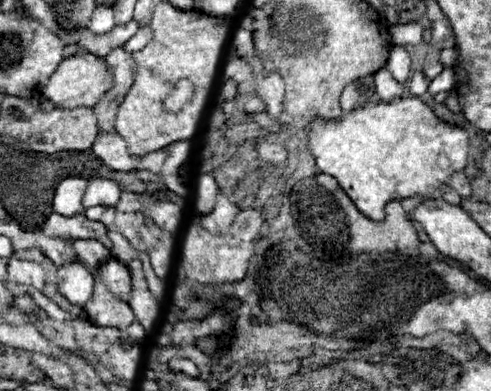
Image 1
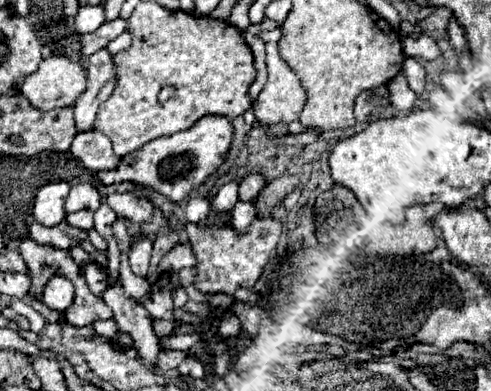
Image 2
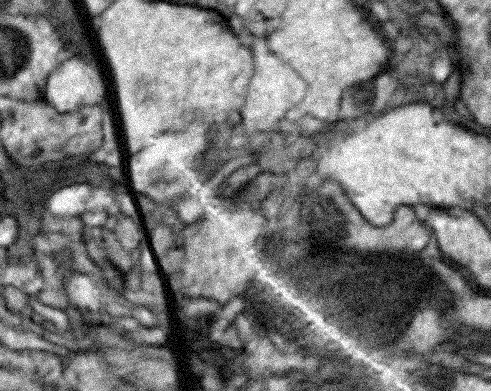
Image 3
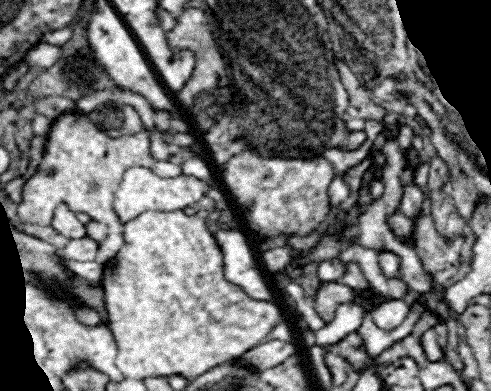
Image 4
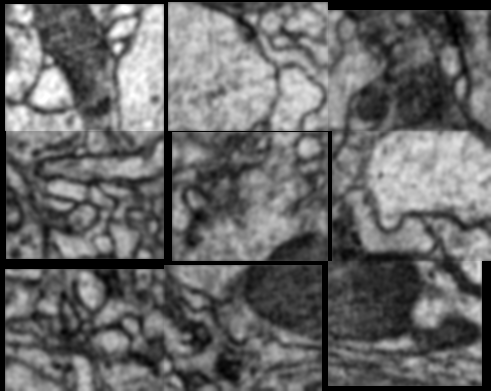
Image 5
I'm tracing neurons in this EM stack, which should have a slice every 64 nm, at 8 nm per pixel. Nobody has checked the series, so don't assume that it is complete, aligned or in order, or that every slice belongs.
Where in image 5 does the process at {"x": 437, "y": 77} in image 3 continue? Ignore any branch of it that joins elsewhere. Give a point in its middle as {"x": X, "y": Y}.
{"x": 451, "y": 57}

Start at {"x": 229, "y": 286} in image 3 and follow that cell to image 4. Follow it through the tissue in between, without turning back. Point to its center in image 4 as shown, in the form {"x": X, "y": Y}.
{"x": 248, "y": 194}

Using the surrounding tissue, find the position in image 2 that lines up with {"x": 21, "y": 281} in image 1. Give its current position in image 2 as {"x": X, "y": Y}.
{"x": 4, "y": 292}

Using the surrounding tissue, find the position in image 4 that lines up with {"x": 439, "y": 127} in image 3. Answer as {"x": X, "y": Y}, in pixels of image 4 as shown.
{"x": 105, "y": 27}

